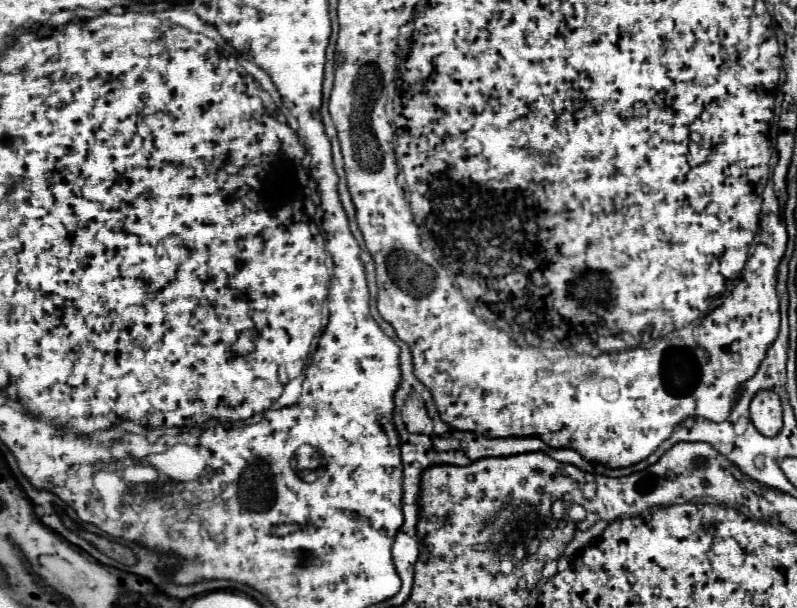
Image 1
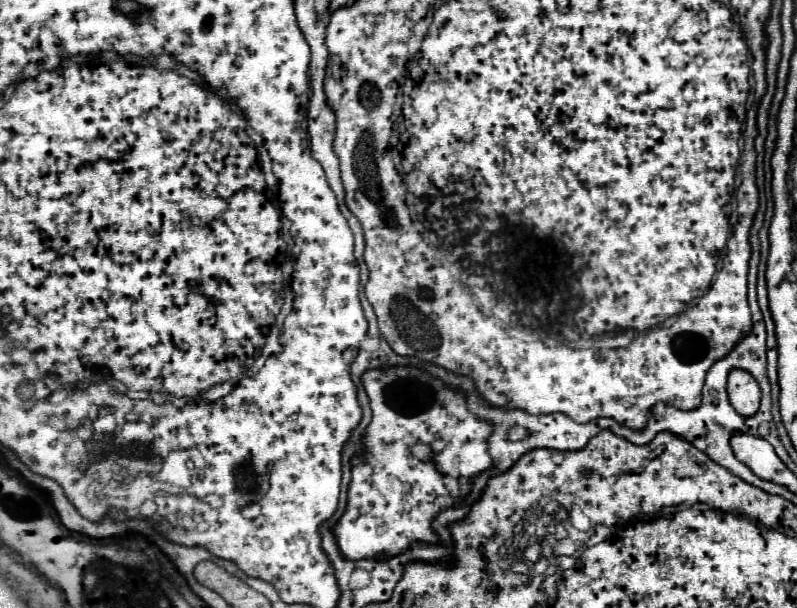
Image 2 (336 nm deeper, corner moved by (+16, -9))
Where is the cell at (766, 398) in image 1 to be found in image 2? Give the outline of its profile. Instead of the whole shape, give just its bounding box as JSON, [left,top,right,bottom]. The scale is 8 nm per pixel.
[728,369,760,415]

